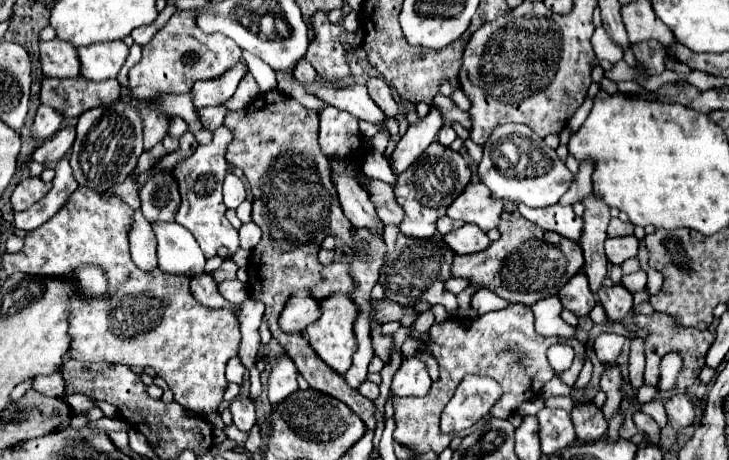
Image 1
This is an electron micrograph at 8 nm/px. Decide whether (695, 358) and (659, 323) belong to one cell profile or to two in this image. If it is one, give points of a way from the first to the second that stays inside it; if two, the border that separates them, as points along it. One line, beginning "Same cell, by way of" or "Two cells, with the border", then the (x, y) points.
Same cell, by way of (682, 337)

